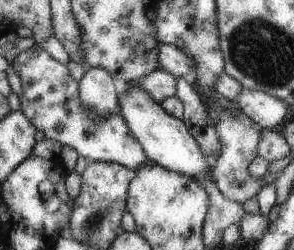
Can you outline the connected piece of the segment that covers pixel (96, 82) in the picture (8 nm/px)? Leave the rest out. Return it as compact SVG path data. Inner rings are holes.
M90 67L80 80L81 104L95 110L97 116L116 115L120 111L112 79L108 69Z

